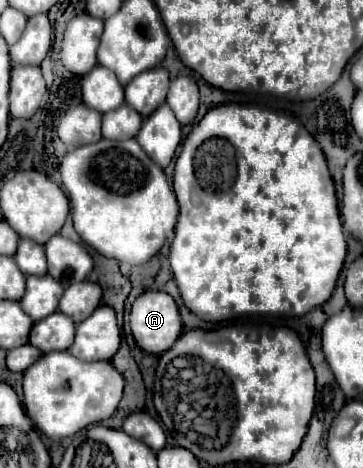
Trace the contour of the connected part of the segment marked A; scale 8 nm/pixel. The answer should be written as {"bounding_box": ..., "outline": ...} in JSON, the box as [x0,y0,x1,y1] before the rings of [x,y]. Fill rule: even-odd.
{"bounding_box":[131,291,181,353],"outline":[[[145,291],[131,307],[131,331],[147,353],[167,351],[181,335],[181,317],[173,297],[165,291]]]}

